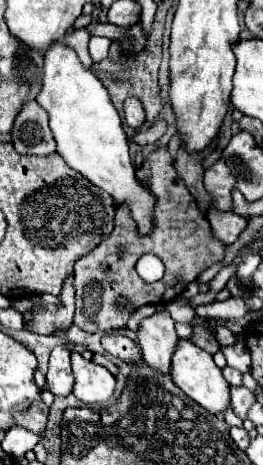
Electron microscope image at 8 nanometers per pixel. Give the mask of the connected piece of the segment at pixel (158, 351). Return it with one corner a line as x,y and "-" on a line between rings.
167,309
147,317
139,329
139,345
143,351
143,361
147,367
155,369
157,373
167,375
171,369
171,355
177,343
177,333
173,327
173,319

